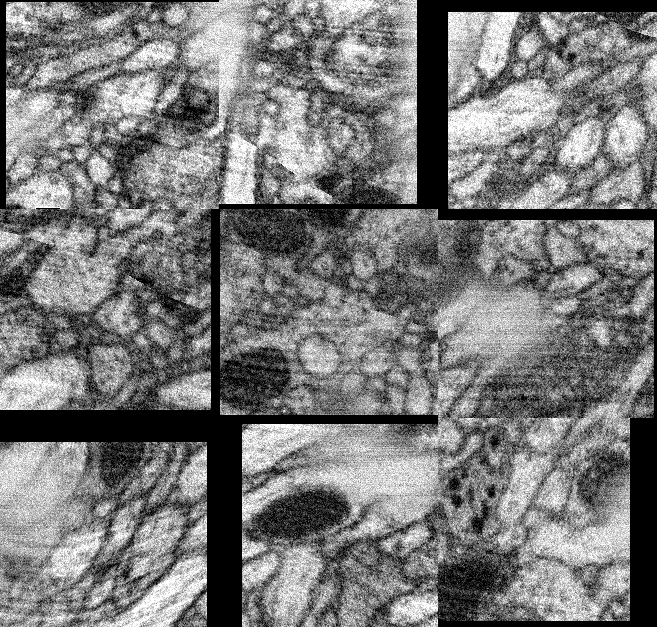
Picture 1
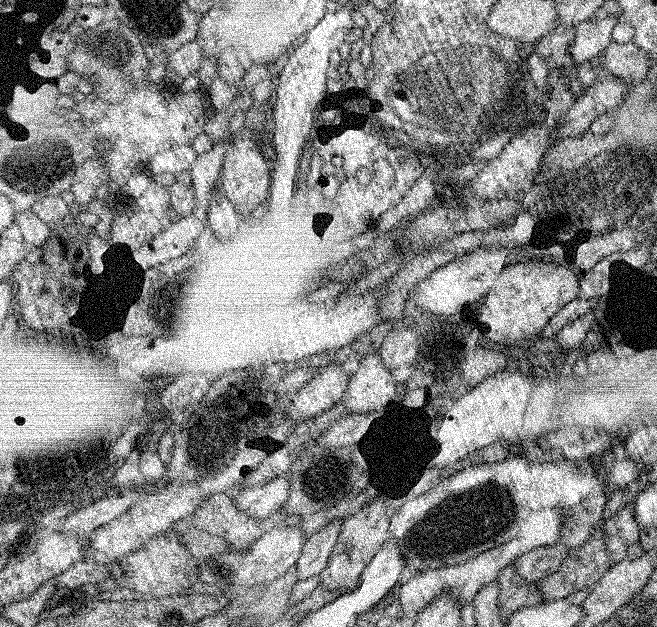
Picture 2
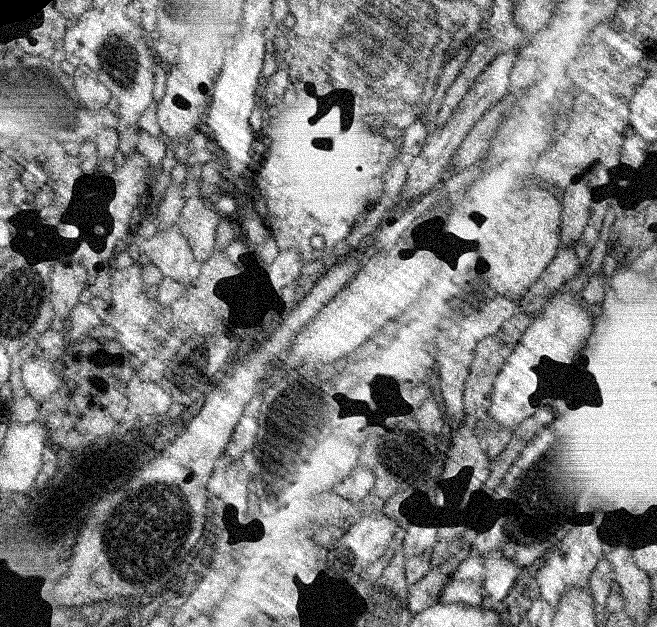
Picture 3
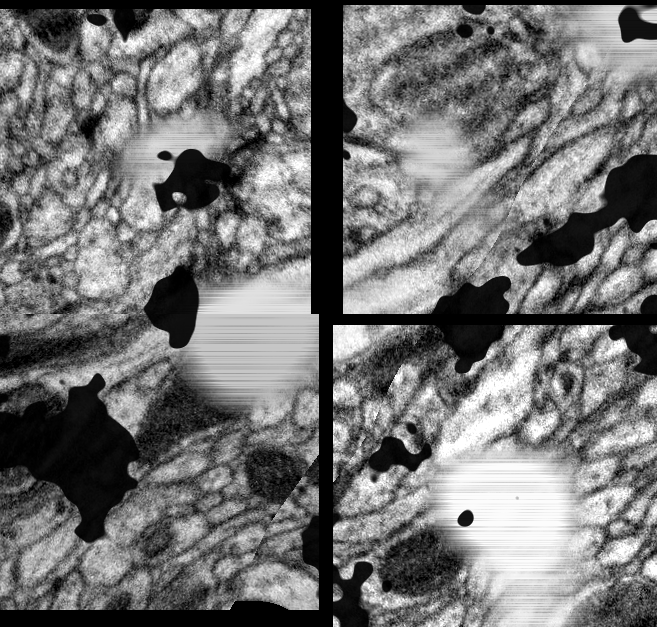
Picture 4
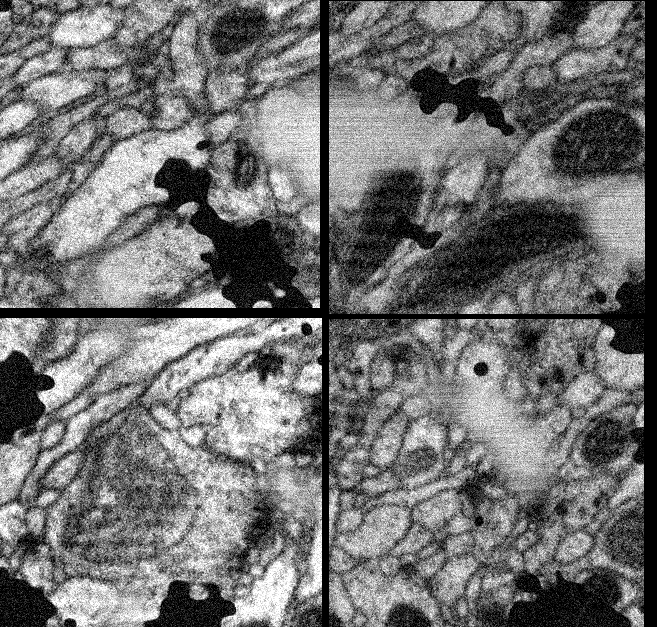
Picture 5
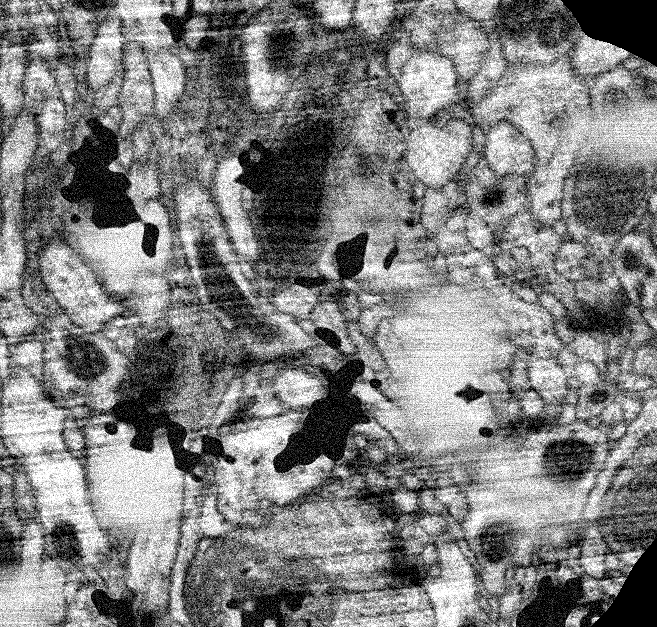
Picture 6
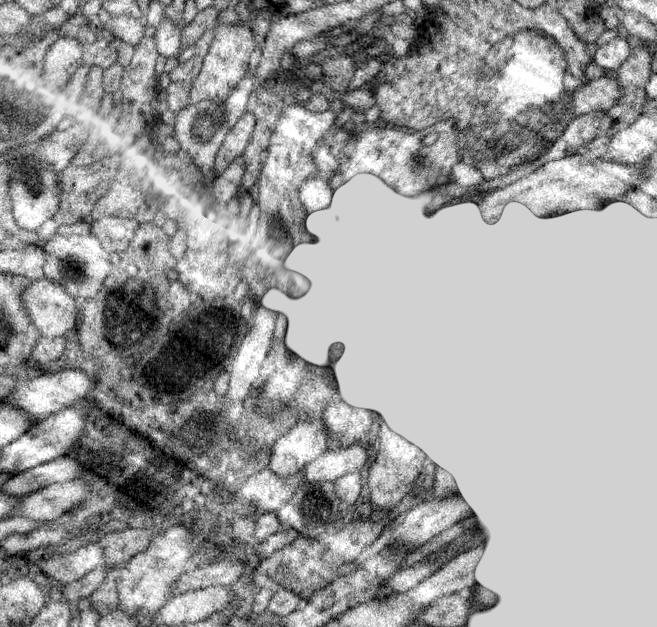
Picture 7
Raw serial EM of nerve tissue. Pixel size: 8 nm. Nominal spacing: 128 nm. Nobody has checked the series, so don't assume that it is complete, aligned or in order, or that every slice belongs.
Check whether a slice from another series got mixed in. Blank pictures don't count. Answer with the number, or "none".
none

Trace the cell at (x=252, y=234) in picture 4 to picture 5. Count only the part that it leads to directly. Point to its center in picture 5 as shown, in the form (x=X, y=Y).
(x=313, y=374)

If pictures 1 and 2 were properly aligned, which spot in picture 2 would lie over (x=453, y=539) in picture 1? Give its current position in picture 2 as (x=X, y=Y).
(x=20, y=321)

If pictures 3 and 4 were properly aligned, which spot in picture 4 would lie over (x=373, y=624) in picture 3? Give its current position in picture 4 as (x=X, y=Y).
(x=172, y=602)

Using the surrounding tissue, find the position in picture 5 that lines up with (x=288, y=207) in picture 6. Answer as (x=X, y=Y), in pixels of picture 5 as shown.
(x=462, y=266)

